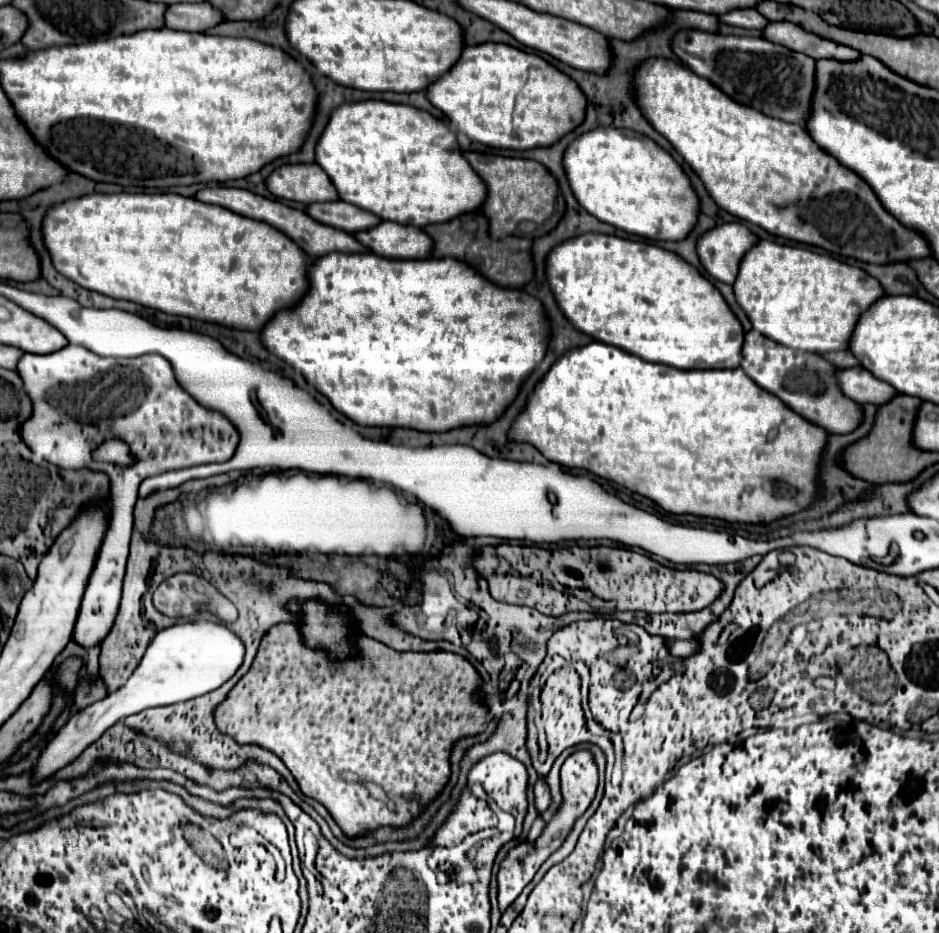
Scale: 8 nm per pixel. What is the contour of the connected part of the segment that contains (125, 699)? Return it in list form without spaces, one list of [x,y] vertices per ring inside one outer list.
[[[196,619],[162,629],[150,643],[142,663],[126,681],[126,685],[106,695],[102,701],[96,701],[86,709],[74,713],[68,723],[48,741],[38,757],[38,763],[32,769],[32,785],[38,785],[62,767],[70,765],[88,745],[98,741],[102,733],[116,725],[120,719],[126,719],[148,707],[180,703],[218,689],[236,673],[236,669],[242,665],[242,659],[242,641],[218,621]]]

